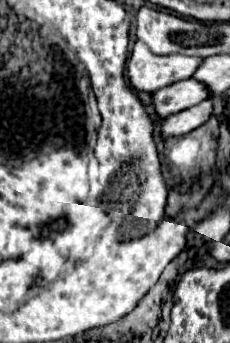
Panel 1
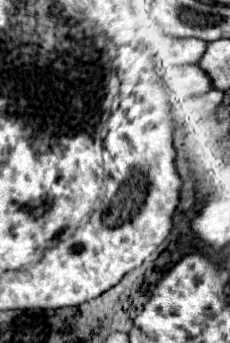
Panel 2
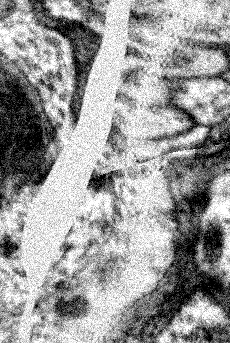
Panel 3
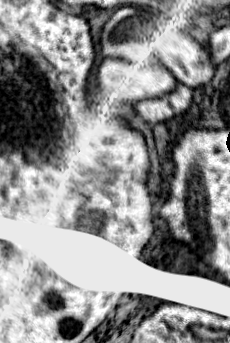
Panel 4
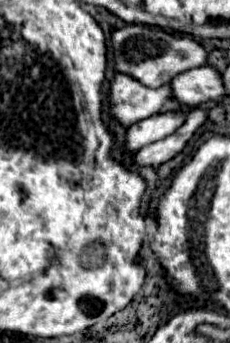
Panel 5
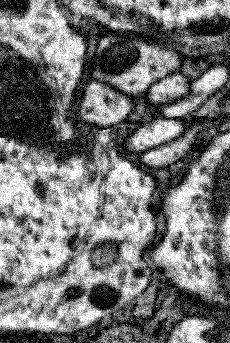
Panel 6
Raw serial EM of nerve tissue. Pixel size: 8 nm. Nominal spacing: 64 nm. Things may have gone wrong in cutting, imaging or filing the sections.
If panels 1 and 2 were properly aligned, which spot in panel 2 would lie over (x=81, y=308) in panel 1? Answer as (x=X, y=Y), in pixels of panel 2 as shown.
(x=79, y=274)

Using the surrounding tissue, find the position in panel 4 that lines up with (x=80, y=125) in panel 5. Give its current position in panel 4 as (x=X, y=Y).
(x=54, y=117)

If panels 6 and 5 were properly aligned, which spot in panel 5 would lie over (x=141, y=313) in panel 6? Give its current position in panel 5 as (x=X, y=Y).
(x=127, y=323)

